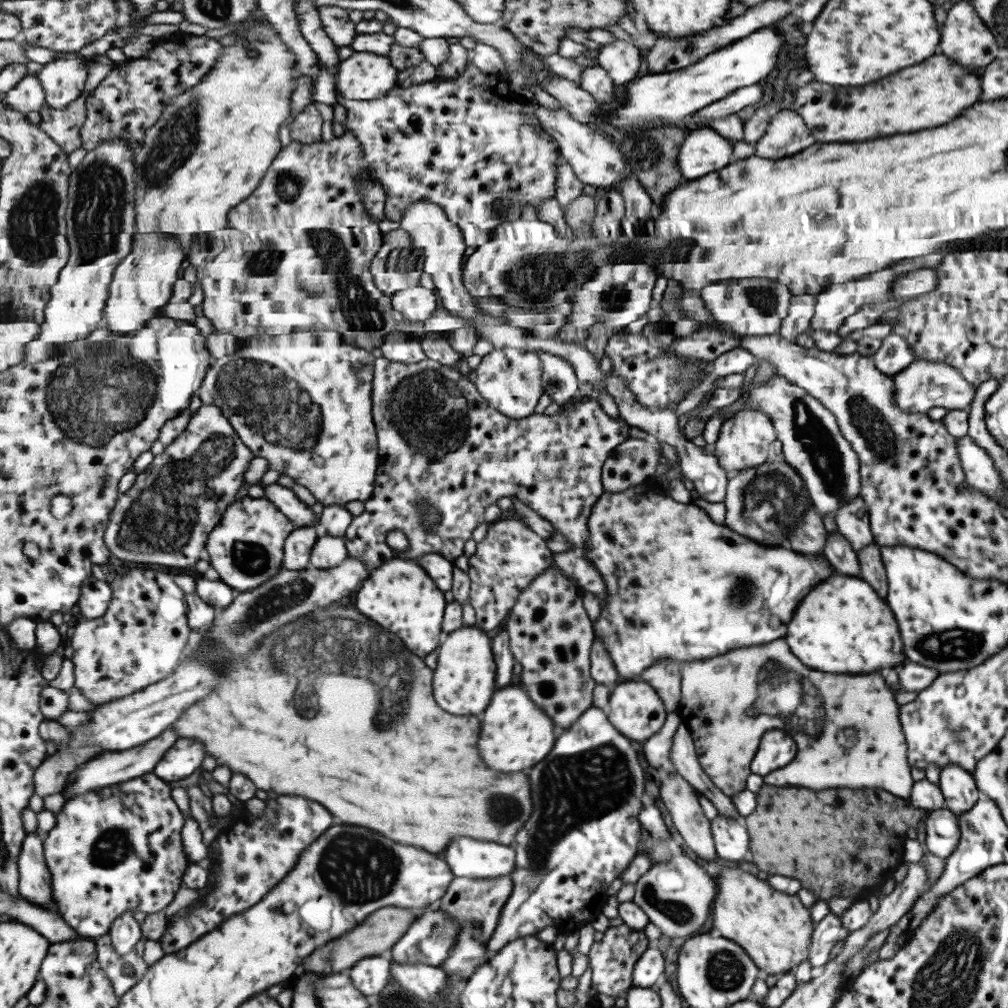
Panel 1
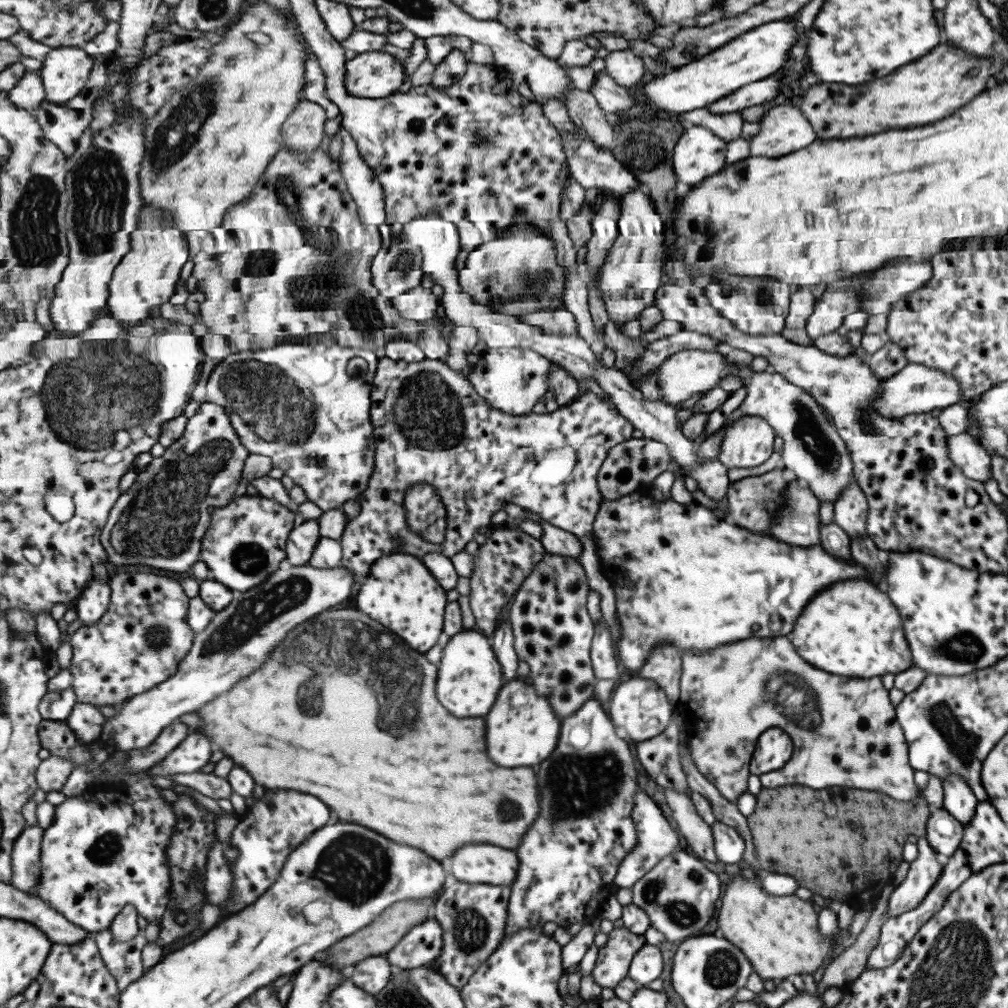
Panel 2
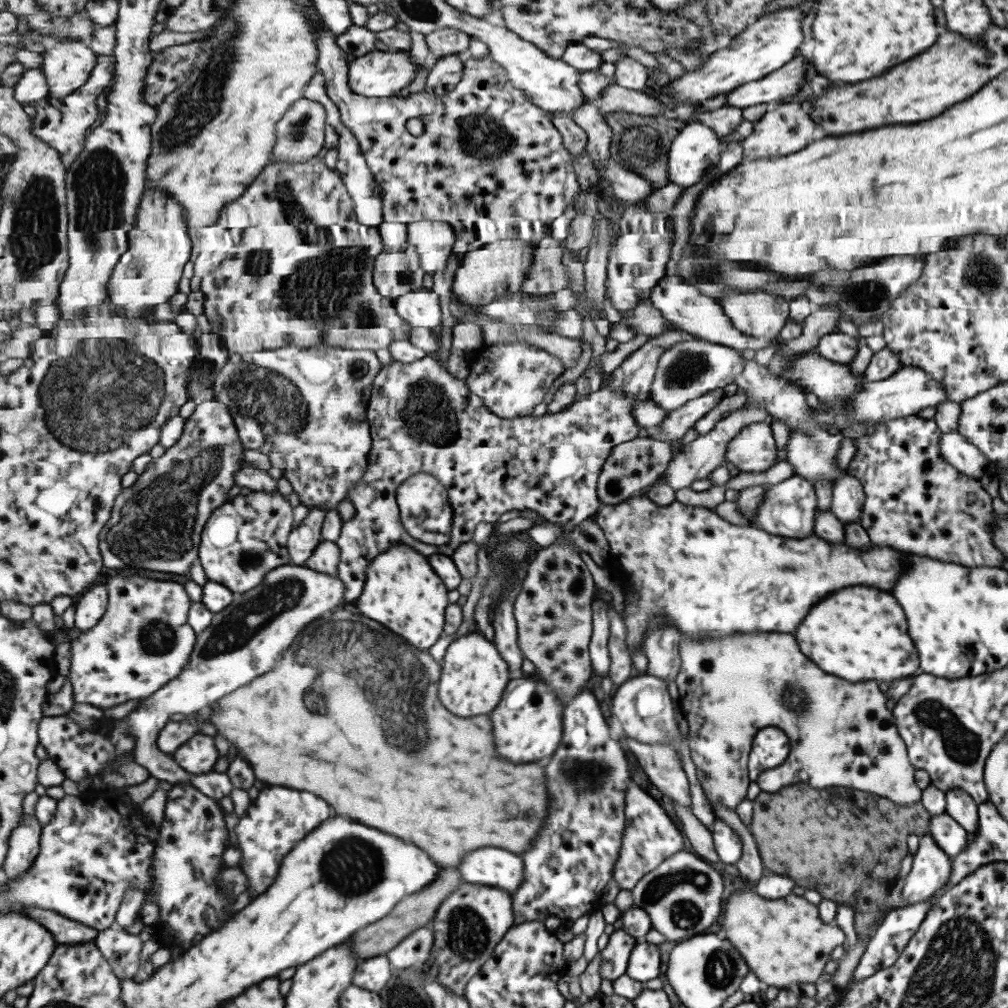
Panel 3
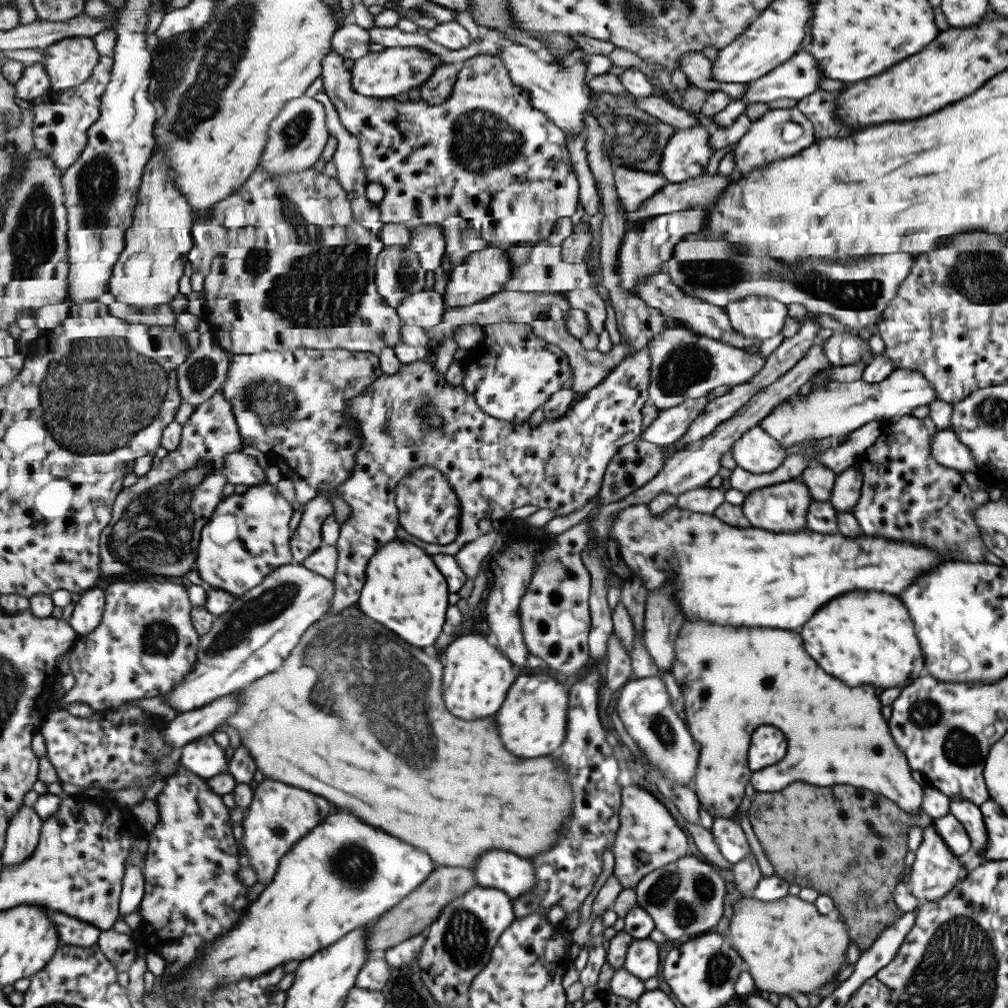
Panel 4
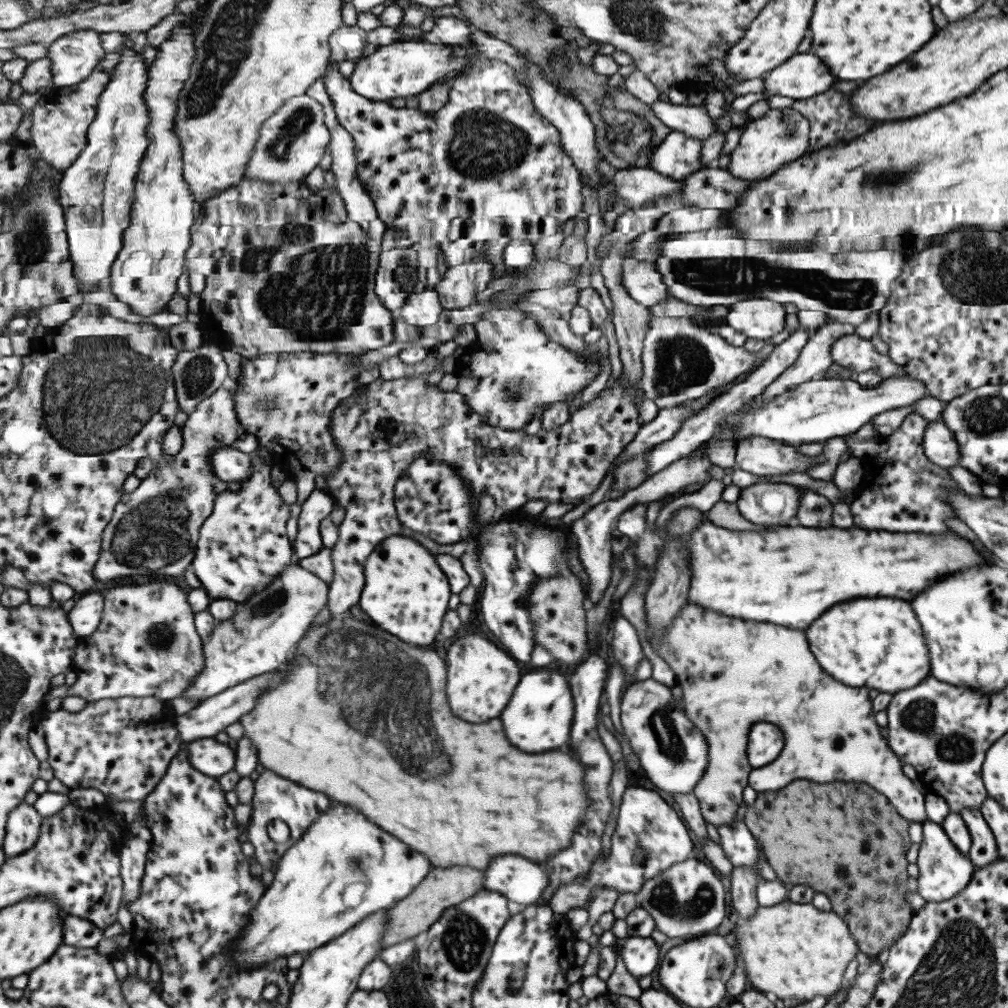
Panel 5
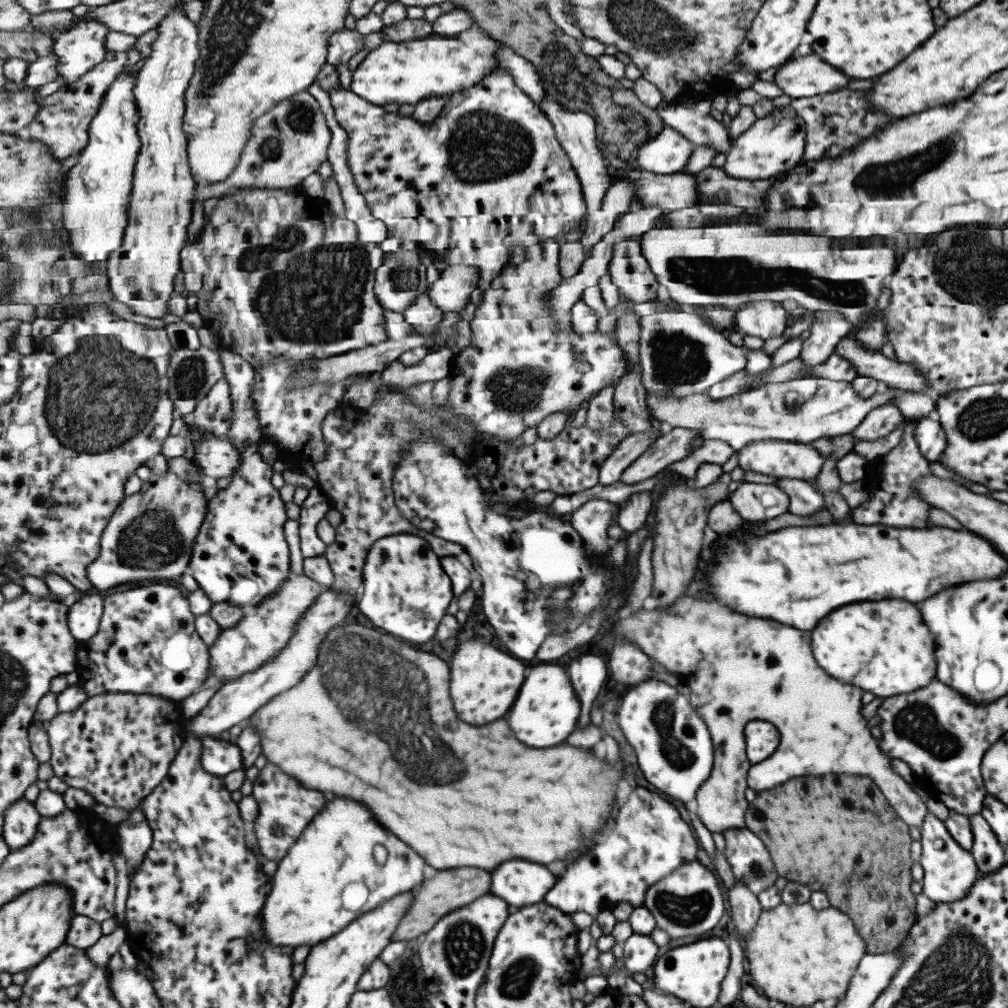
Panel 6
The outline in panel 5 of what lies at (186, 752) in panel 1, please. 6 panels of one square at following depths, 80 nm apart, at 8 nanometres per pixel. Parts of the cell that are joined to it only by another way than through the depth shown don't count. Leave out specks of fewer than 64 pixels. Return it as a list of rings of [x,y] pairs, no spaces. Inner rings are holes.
[[[215,737],[193,741],[189,743],[187,750],[191,764],[211,778],[219,779],[236,770],[237,750],[231,748],[228,743],[218,742]]]

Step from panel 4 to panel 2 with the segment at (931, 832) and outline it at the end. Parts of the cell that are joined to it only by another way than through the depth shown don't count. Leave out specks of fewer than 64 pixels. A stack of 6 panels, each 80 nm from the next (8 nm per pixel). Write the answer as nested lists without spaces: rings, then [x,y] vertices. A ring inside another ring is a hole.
[[[925,836],[918,837],[908,856],[905,878],[889,895],[886,918],[918,906],[918,902],[925,898],[926,892],[936,883],[942,867]]]

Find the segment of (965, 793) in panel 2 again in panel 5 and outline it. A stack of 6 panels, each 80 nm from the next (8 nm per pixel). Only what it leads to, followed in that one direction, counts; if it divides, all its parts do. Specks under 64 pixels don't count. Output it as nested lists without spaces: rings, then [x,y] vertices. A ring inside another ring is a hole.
[[[964,808],[957,812],[970,834],[968,858],[975,867],[987,866],[998,859],[996,842],[979,810]]]

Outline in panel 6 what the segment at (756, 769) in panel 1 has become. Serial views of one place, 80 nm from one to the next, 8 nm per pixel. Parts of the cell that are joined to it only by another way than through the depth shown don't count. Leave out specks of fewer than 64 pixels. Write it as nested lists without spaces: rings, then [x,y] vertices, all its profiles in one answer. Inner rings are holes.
[[[752,720],[745,723],[744,751],[750,765],[765,760],[777,748],[779,733],[777,729],[764,720]]]

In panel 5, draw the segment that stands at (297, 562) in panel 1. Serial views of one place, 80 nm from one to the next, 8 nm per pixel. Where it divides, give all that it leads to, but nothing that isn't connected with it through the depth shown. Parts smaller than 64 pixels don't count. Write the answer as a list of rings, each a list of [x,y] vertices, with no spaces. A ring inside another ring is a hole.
[[[315,489],[311,497],[301,505],[299,531],[294,544],[294,551],[299,560],[317,554],[326,547],[322,540],[321,524],[336,509],[336,504],[331,494],[322,489]]]

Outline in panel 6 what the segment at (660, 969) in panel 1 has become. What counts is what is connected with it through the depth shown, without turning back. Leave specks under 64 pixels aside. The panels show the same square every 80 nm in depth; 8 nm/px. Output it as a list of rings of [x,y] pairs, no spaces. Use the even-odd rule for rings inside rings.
[[[633,933],[624,945],[623,965],[632,974],[634,972],[652,972],[653,966],[658,962],[659,945],[651,935]]]

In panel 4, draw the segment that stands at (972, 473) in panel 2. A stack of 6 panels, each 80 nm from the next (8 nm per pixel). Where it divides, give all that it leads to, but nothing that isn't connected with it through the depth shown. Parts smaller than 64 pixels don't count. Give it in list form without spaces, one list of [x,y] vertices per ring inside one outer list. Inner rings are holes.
[[[950,429],[936,430],[929,443],[931,456],[941,466],[959,472],[977,472],[970,450]]]

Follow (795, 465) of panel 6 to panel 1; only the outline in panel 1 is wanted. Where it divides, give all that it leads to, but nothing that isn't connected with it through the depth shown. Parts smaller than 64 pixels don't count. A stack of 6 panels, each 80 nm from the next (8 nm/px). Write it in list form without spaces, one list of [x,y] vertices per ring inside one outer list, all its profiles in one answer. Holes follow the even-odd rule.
[[[739,410],[722,422],[716,441],[710,448],[718,465],[728,475],[763,463],[771,453],[771,442],[776,439],[771,419],[762,410]]]

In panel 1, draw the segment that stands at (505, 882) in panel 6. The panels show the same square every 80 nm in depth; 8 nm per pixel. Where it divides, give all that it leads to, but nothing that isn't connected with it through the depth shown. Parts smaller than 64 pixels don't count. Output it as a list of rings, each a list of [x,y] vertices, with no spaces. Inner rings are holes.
[[[457,838],[447,850],[447,862],[451,862],[451,870],[456,877],[497,878],[512,874],[516,867],[515,846],[501,846],[493,842],[481,842],[473,838]]]

